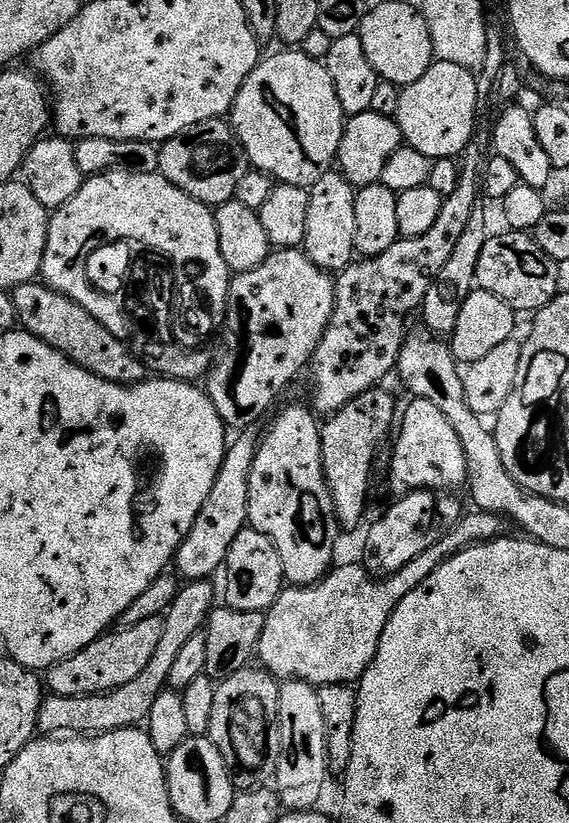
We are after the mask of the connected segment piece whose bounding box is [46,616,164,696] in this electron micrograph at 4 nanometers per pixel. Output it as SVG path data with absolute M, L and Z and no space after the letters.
M158 616L146 618L146 622L138 622L129 628L121 627L119 631L99 636L78 654L47 669L47 691L54 696L97 696L112 692L118 686L126 686L126 682L134 682L134 678L150 666L150 658L154 658L154 650L158 650L158 642L164 633L164 621Z

